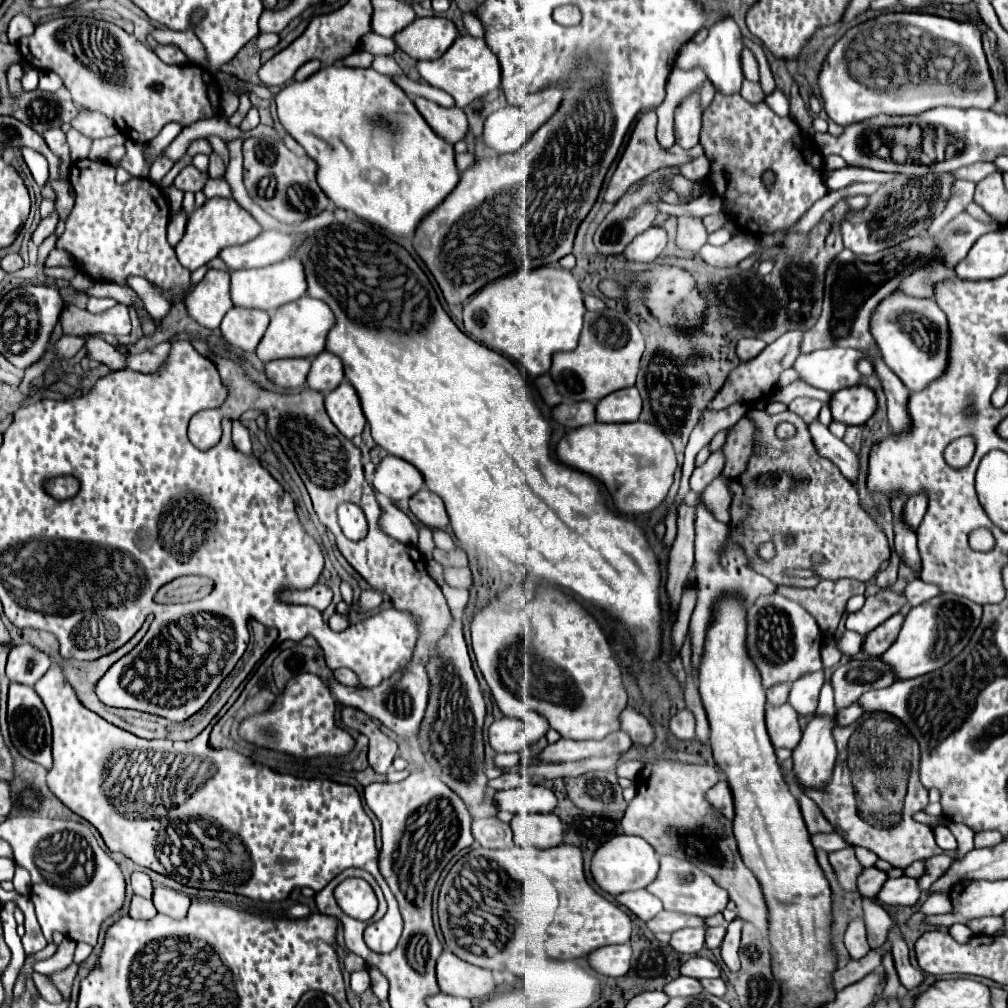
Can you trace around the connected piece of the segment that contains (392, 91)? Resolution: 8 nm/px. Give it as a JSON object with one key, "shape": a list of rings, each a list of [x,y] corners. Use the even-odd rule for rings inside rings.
{"shape":[[[324,66],[304,82],[284,86],[276,96],[278,116],[288,134],[318,164],[318,184],[336,208],[354,212],[396,236],[412,236],[420,220],[430,214],[458,184],[454,148],[442,140],[420,116],[414,102],[388,76],[372,68]]]}

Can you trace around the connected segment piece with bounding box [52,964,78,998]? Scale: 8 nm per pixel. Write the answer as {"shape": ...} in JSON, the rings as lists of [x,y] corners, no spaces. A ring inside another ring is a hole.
{"shape":[[[70,964],[66,970],[56,972],[56,974],[52,976],[54,982],[56,982],[56,986],[58,986],[58,990],[62,992],[64,998],[70,996],[70,992],[72,992],[72,982],[74,982],[76,974],[78,974],[78,964]]]}

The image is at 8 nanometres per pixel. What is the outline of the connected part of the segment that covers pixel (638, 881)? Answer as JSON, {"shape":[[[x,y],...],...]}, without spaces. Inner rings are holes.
{"shape":[[[614,836],[606,840],[602,846],[592,856],[592,866],[590,866],[594,882],[608,894],[616,896],[628,890],[640,890],[646,888],[658,874],[658,854],[654,848],[642,840],[640,836]]]}

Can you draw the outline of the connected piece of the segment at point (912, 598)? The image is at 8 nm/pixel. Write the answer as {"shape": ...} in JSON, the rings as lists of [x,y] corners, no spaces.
{"shape":[[[912,580],[912,582],[908,582],[908,586],[904,588],[902,594],[904,594],[908,606],[904,606],[904,610],[900,610],[900,612],[902,614],[908,614],[910,608],[914,608],[914,606],[918,606],[918,604],[922,604],[922,602],[934,598],[934,596],[938,596],[940,590],[938,590],[938,586],[926,584],[922,580]]]}

